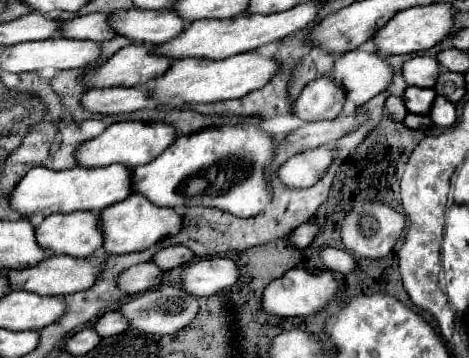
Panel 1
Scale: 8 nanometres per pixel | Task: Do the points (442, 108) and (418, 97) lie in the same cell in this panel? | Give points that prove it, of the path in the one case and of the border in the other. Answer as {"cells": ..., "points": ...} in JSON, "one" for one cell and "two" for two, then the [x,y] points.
{"cells":"two","points":[[429,115],[431,113],[431,108],[433,107],[433,102],[435,102],[435,98],[437,98],[438,95]]}

